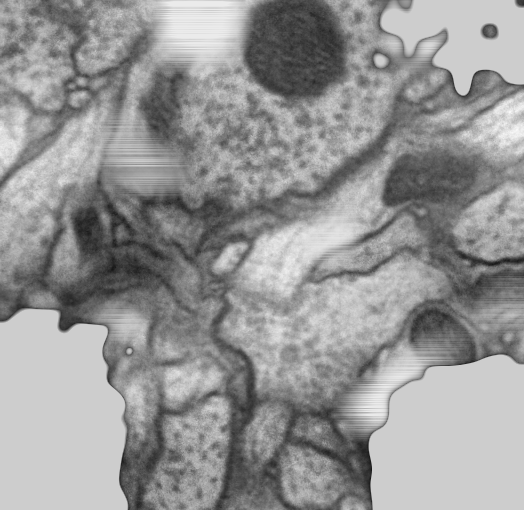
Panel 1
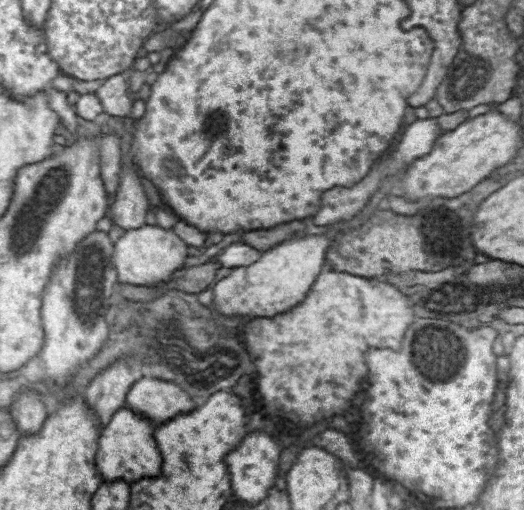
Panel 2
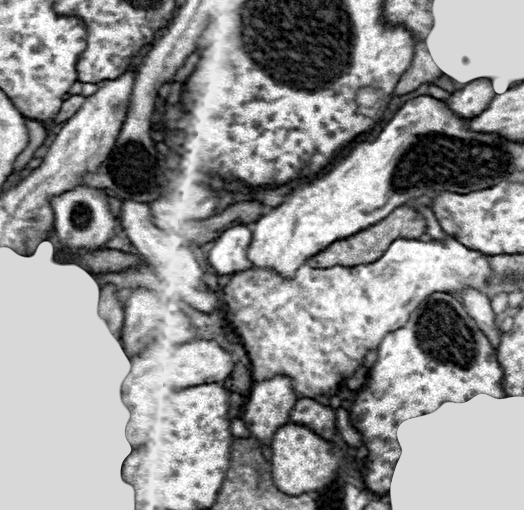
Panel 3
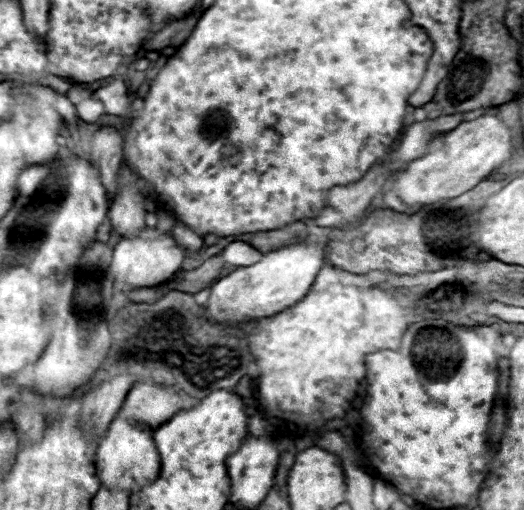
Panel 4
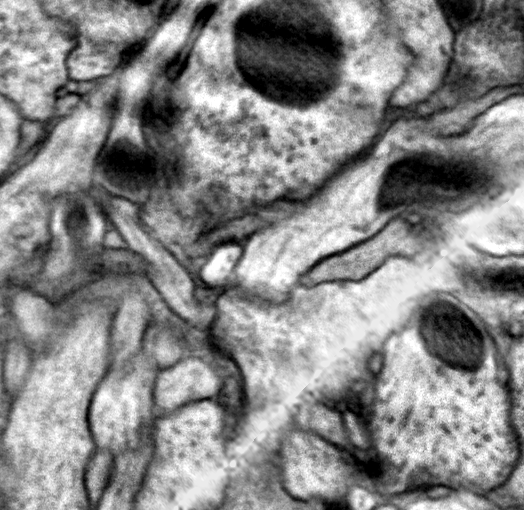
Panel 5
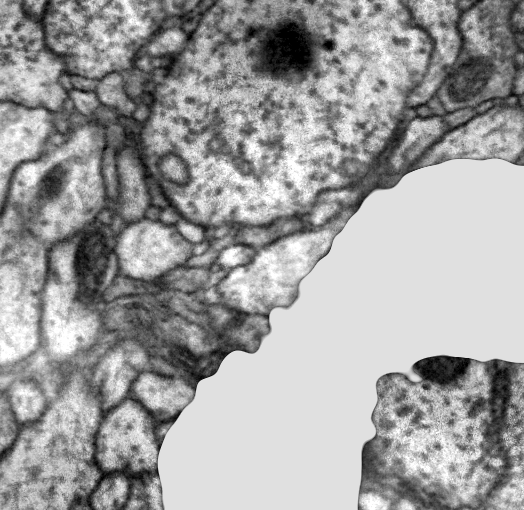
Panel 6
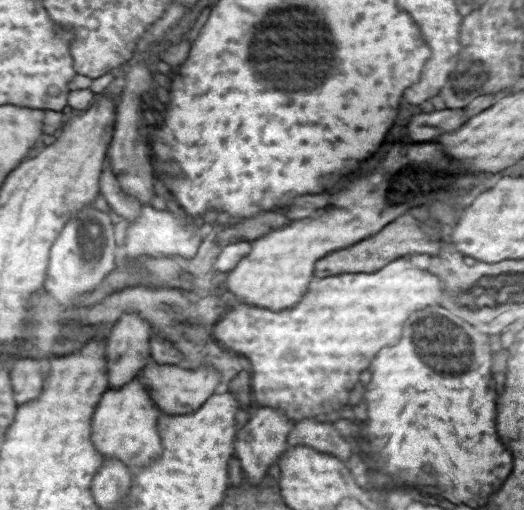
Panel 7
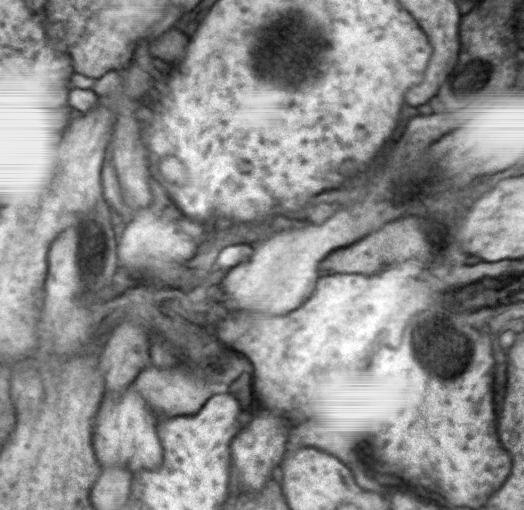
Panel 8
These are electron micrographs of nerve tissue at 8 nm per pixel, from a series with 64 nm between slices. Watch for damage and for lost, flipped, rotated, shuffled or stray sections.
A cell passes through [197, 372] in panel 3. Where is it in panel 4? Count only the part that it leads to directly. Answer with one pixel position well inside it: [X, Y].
[151, 406]

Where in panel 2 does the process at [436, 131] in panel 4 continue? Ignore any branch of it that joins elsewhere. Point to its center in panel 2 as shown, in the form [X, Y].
[447, 121]

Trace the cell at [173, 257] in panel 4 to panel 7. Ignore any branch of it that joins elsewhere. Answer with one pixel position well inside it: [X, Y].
[155, 233]

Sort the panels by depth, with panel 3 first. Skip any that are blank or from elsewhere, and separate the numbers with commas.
3, 5, 1, 7, 8, 6, 2, 4

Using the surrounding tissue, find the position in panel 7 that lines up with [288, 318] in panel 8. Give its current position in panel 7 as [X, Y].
[288, 318]

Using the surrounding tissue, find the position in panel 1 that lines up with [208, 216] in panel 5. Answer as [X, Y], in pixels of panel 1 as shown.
[216, 210]

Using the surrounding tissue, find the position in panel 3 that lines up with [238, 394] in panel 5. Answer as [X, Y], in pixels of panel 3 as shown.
[247, 378]

